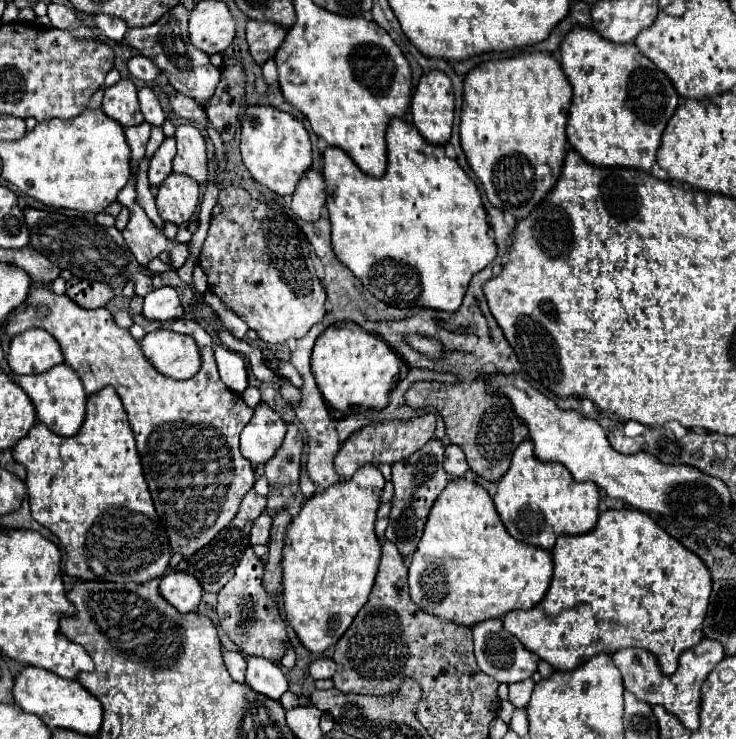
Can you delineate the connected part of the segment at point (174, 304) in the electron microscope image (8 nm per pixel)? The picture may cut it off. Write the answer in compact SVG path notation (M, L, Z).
M157 287L143 299L143 315L147 319L167 321L167 319L179 319L183 311L183 305L177 297L177 291L173 287Z

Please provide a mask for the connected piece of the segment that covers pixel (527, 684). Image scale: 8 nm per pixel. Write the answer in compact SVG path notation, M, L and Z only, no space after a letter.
M531 679L509 685L509 701L511 701L517 709L525 709L527 703L529 703L529 697L531 697L531 691L533 691L533 685L535 685L535 683L533 683Z

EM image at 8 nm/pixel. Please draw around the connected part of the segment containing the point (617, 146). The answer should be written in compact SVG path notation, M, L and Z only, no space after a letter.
M573 27L561 43L561 67L573 87L567 141L593 165L649 171L661 133L679 105L671 79L635 43L609 43L589 27Z

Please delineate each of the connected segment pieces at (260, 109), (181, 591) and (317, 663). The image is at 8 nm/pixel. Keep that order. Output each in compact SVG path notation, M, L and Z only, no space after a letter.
M251 105L241 121L241 157L257 183L277 195L291 195L301 175L311 167L311 141L305 125L291 113L271 105Z
M169 573L161 579L159 591L179 613L195 611L203 595L199 581L191 573Z
M317 657L309 665L309 675L313 679L329 679L335 675L335 661L331 657Z

